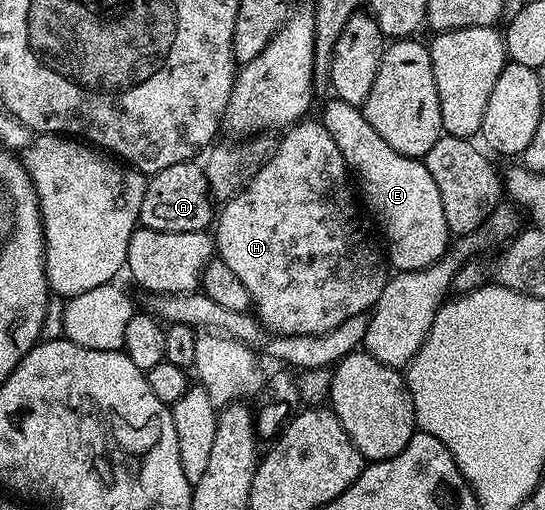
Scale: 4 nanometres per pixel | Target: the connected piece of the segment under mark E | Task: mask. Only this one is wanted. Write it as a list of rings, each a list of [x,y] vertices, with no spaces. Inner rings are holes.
[[[335,98],[329,99],[330,102],[324,108],[324,117],[322,117],[322,123],[324,129],[330,134],[330,138],[334,138],[334,142],[338,142],[338,150],[342,154],[344,163],[348,165],[349,169],[365,184],[364,188],[364,200],[362,196],[362,204],[372,211],[374,219],[380,223],[380,232],[384,235],[384,240],[388,243],[386,246],[386,259],[387,263],[391,265],[396,272],[409,272],[410,270],[420,270],[426,266],[430,266],[434,261],[439,260],[450,247],[450,233],[446,226],[446,214],[442,210],[442,198],[438,194],[438,186],[434,186],[434,178],[430,178],[430,170],[426,170],[423,159],[413,158],[411,156],[403,156],[398,154],[398,150],[394,150],[394,146],[390,146],[390,142],[386,142],[386,138],[382,138],[382,134],[378,134],[378,130],[374,130],[374,126],[370,126],[370,122],[366,122],[363,111],[357,105],[350,102],[342,102]]]

